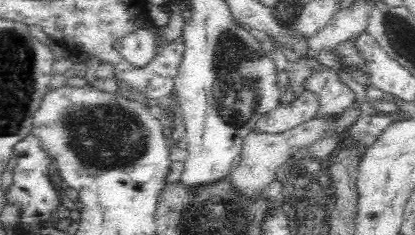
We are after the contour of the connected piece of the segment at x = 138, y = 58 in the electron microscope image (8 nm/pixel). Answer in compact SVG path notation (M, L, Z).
M146 27L135 30L131 35L120 38L116 42L117 51L129 57L136 68L146 66L154 56L154 35Z

